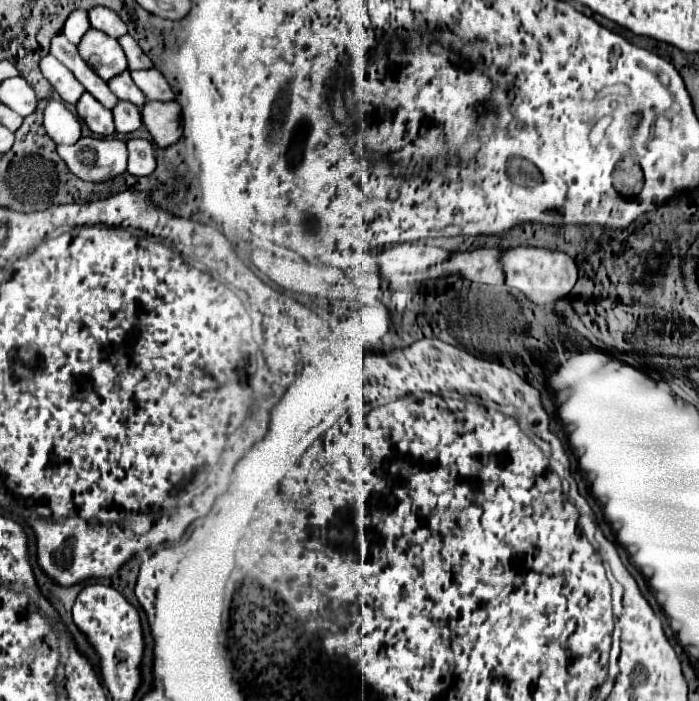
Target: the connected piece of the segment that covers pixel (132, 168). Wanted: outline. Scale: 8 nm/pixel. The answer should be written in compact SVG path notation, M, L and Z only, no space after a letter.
M128 140L128 172L134 176L150 176L156 168L154 148L148 140Z

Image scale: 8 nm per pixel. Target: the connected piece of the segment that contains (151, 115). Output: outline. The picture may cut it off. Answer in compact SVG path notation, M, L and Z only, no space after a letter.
M146 102L142 108L142 118L156 146L168 148L182 138L182 120L178 102Z

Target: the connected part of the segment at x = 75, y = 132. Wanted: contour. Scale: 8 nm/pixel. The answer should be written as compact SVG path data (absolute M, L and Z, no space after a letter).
M50 100L44 110L44 128L56 144L74 144L82 136L82 126L64 102Z

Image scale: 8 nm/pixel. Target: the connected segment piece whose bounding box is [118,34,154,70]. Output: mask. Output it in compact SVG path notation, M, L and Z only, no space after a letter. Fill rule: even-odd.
M126 34L126 36L118 38L118 42L120 42L120 46L122 46L122 50L124 50L126 58L128 58L130 70L146 70L146 68L152 68L154 66L152 60L142 52L142 48L134 42L132 36Z

